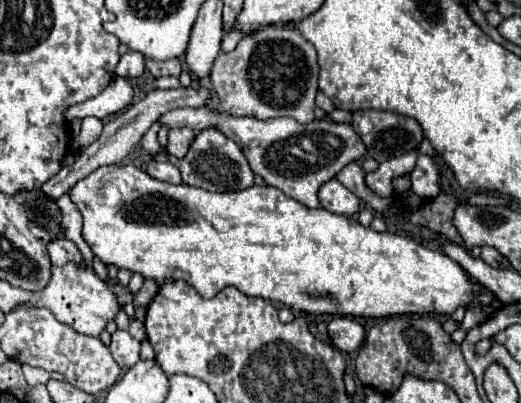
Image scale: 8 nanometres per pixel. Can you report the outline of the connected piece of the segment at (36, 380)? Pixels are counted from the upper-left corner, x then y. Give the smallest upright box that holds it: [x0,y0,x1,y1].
[22,364,62,386]

